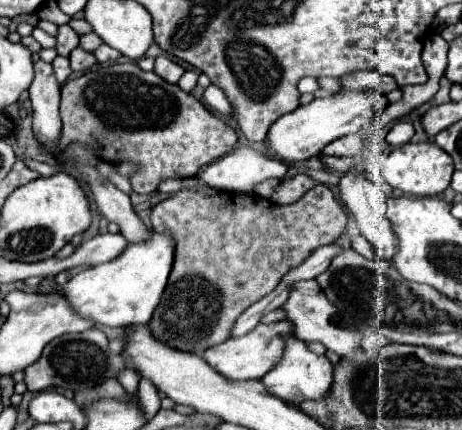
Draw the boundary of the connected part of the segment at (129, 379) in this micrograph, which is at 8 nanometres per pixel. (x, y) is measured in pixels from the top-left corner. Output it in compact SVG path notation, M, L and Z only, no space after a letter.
M127 369L127 371L123 371L117 379L119 379L119 383L121 383L129 393L137 393L137 387L139 387L139 381L141 379L137 371Z

